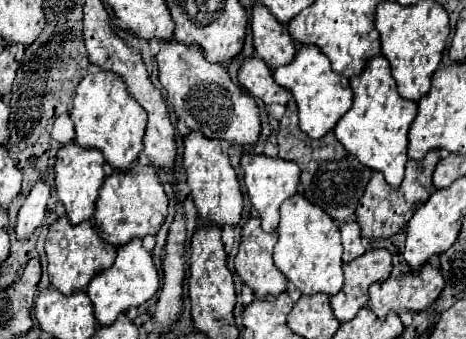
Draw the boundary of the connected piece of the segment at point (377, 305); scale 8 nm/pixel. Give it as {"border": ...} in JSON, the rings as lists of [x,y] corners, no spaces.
{"border":[[[426,263],[419,273],[407,273],[373,283],[369,287],[369,305],[379,319],[389,311],[421,311],[437,299],[444,286],[440,269]]]}

